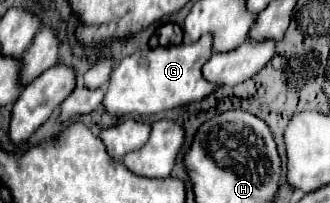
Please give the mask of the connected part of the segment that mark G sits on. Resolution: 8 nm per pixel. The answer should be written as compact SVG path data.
M202 35L202 39L198 39L196 43L190 43L186 39L176 47L138 49L136 53L124 57L120 65L112 69L102 105L112 117L124 117L128 113L152 115L200 101L218 89L218 85L212 85L202 77L202 65L208 61L210 55L212 55L210 35Z

